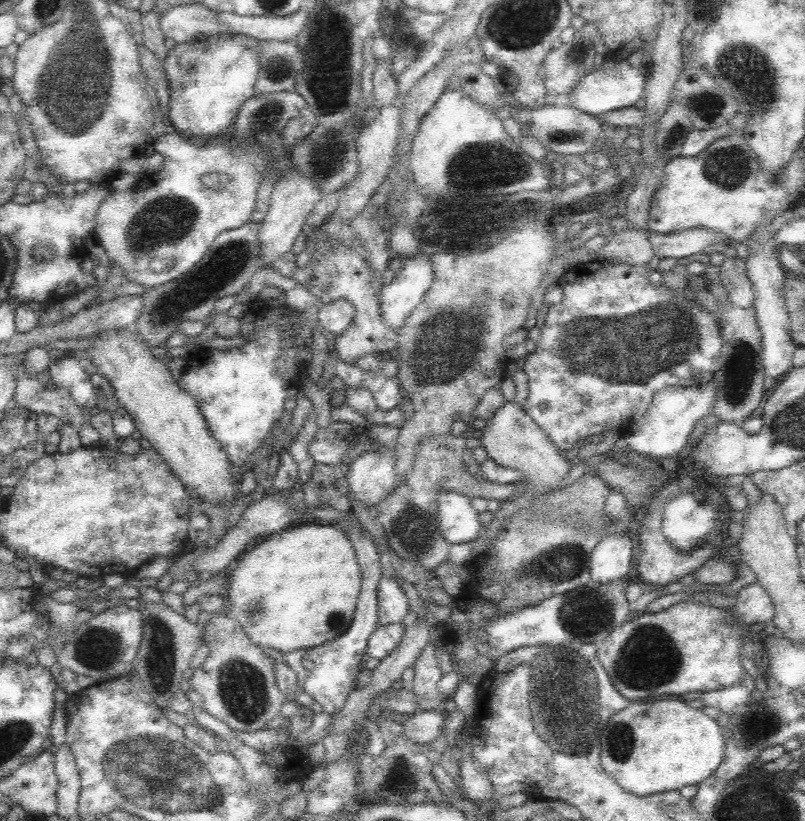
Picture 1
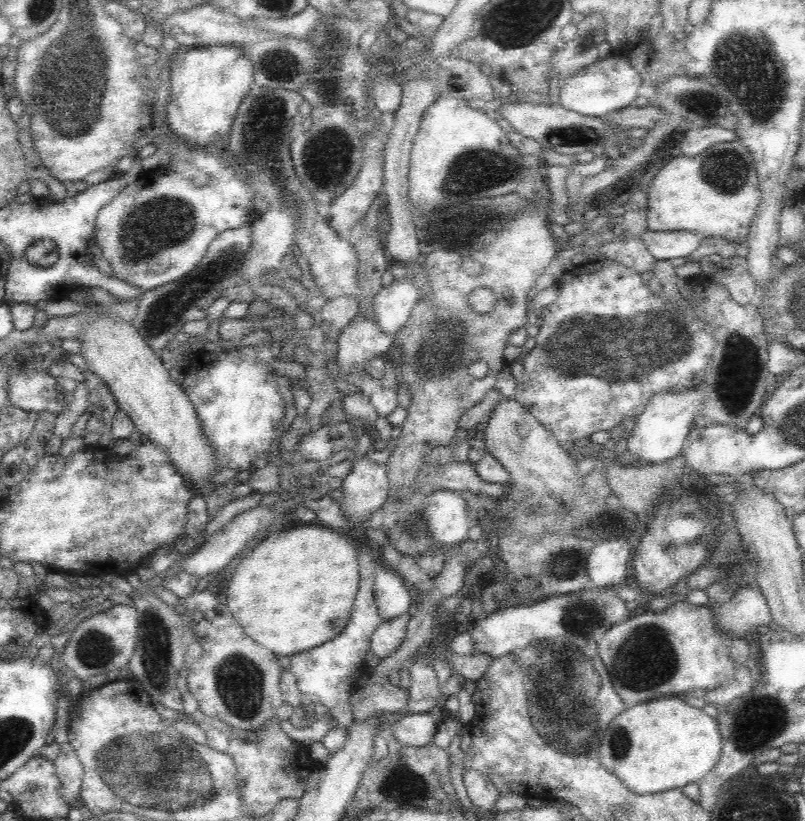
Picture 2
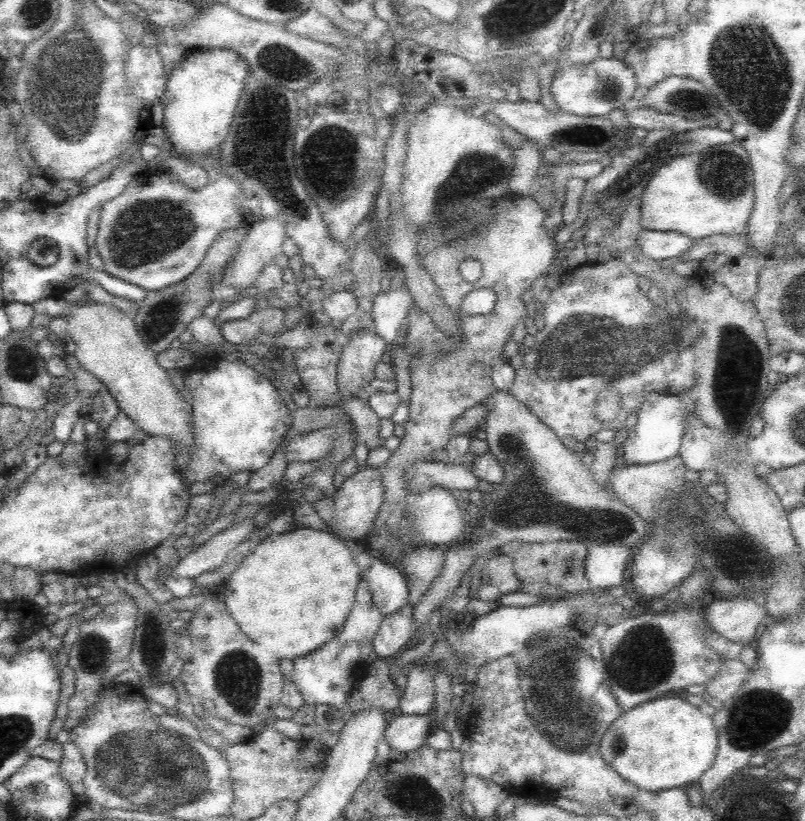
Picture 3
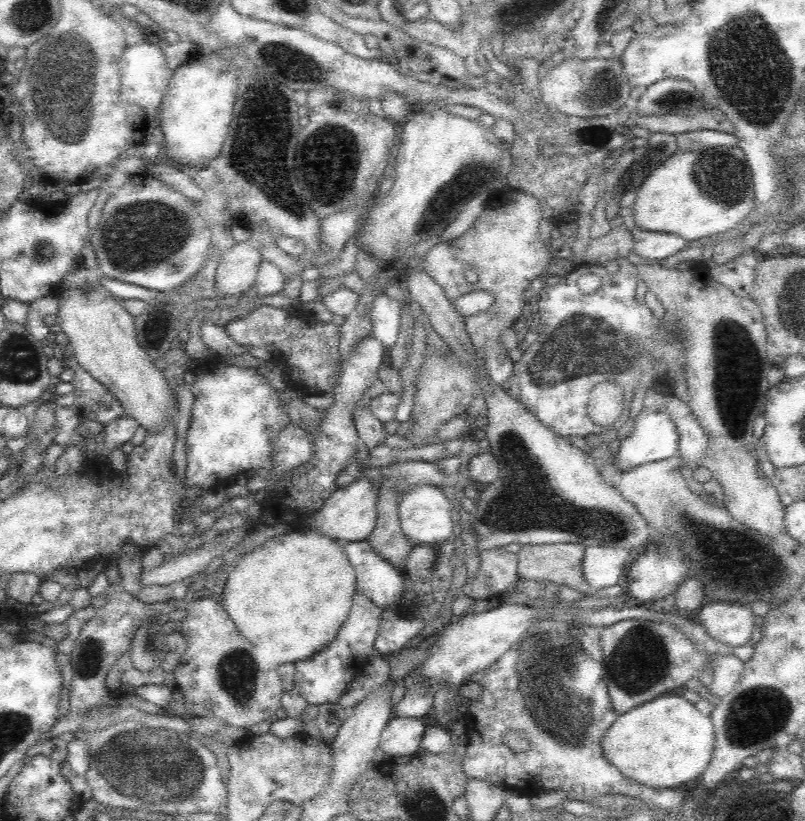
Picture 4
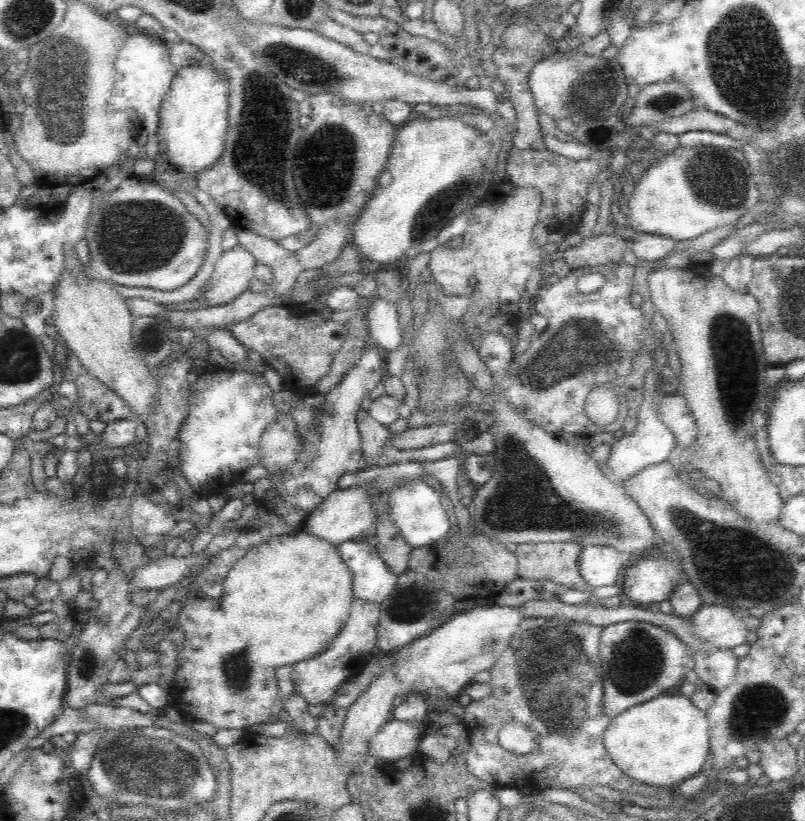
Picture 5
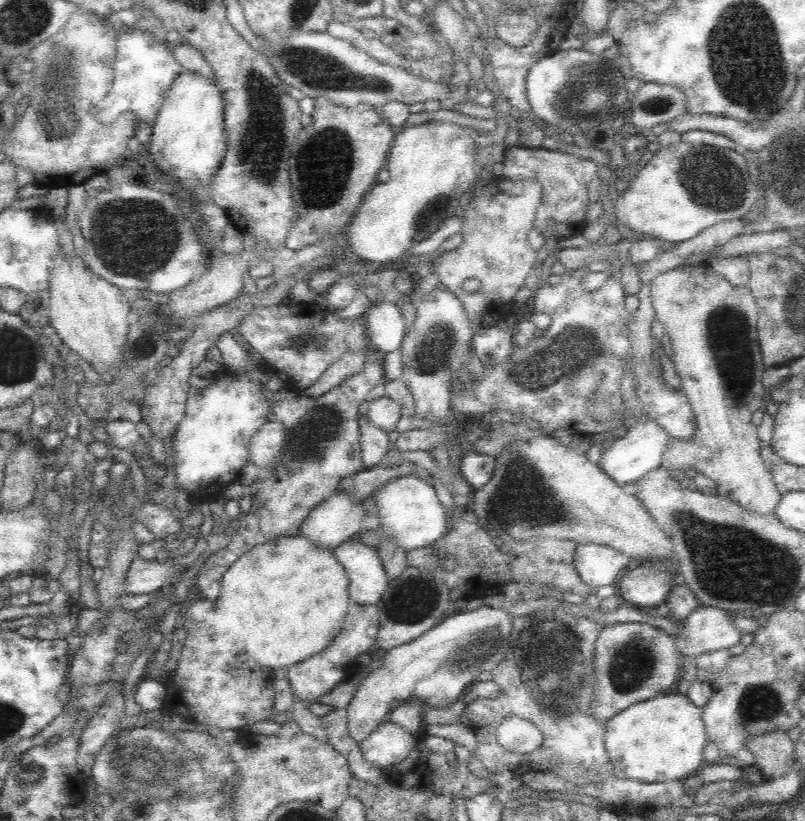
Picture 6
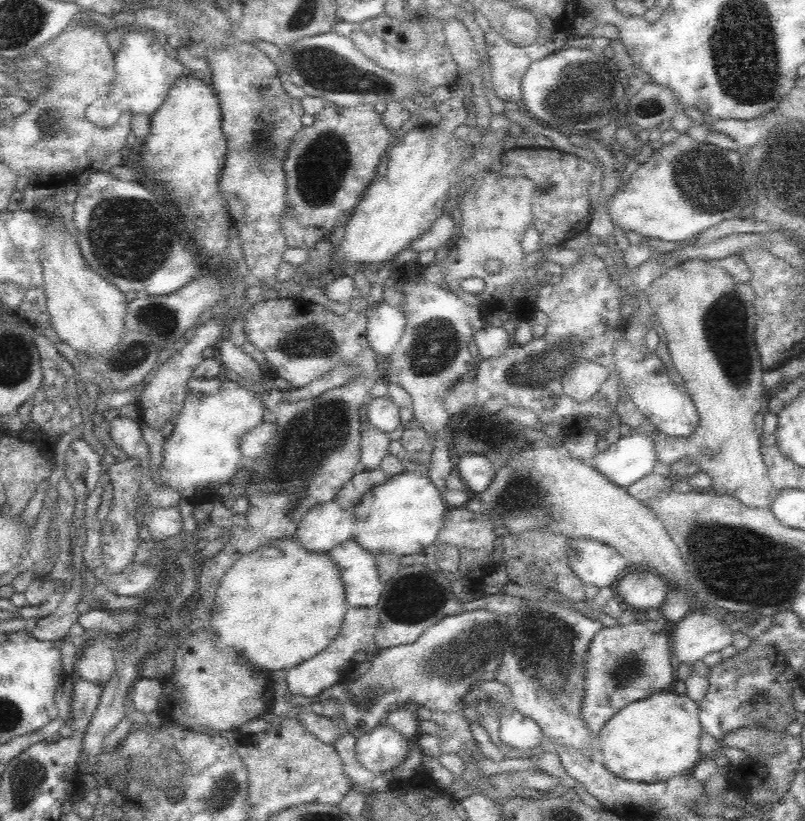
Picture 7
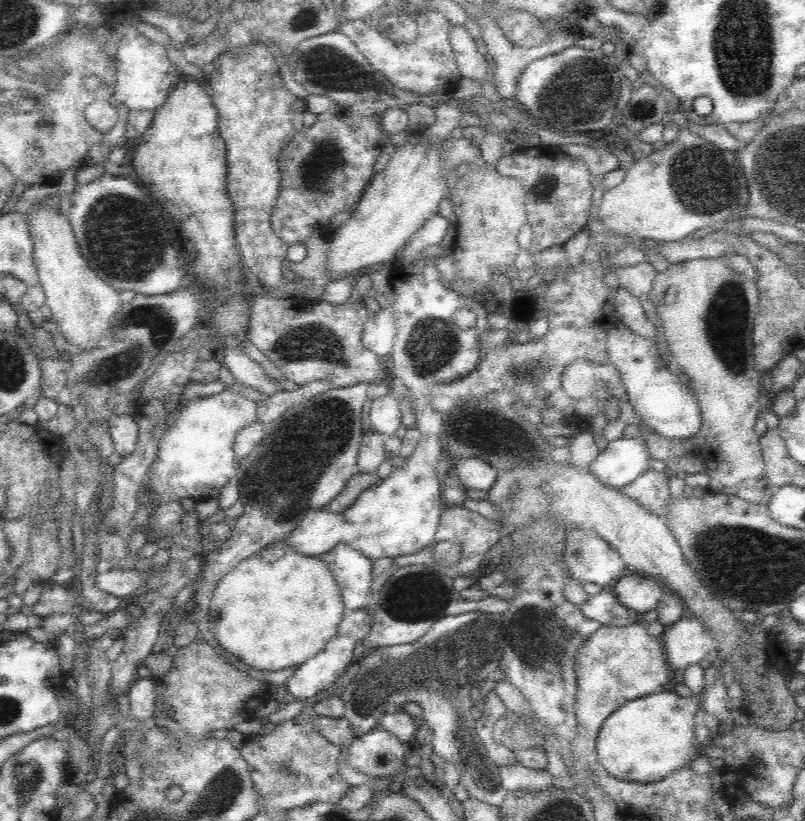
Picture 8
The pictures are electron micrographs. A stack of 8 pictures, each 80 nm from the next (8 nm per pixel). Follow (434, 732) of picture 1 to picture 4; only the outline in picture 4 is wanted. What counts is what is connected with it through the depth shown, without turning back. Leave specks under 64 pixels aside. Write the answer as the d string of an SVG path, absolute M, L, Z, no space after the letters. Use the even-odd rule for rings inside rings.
M392 718L380 733L378 747L390 759L416 755L425 730L426 724L421 718Z

